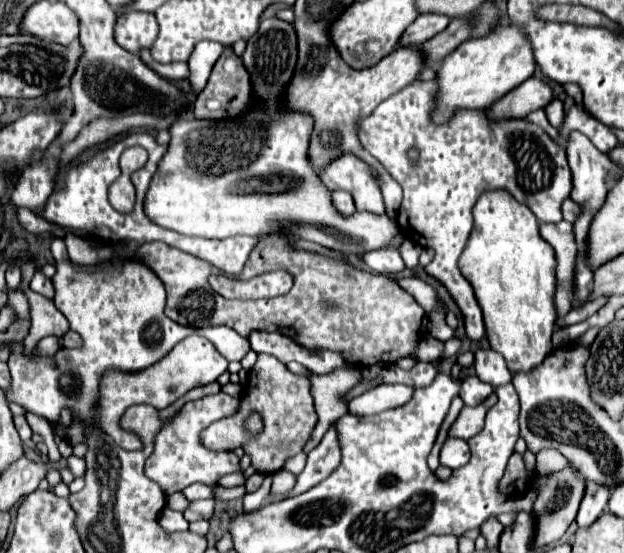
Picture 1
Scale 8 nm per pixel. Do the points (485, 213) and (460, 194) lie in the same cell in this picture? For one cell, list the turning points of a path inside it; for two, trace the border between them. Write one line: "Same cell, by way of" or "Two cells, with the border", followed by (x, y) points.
Two cells, with the border (470, 236), (474, 223), (473, 209), (476, 205), (476, 202), (481, 198), (481, 195), (484, 195), (484, 192), (502, 191)

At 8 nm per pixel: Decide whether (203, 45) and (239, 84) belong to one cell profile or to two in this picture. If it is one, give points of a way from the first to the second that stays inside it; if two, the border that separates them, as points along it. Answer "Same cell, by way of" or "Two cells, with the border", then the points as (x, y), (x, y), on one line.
Two cells, with the border (197, 93), (200, 93), (206, 87), (214, 64), (220, 59), (220, 56), (223, 55), (227, 47)

